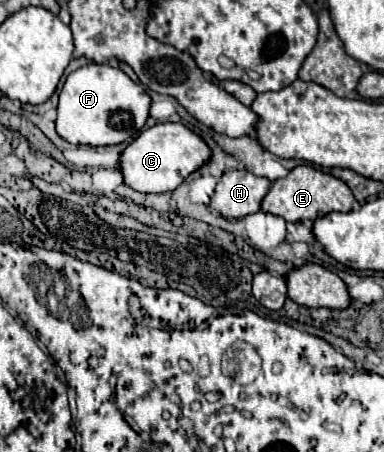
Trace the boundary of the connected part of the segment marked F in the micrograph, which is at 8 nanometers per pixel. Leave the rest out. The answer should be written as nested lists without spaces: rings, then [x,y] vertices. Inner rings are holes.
[[[91,63],[69,73],[65,79],[59,93],[57,133],[73,145],[119,145],[135,139],[143,131],[149,119],[149,109],[151,97],[141,83],[133,81],[119,67],[111,67],[109,63]]]

